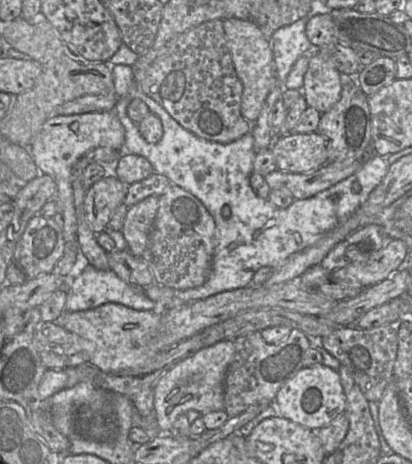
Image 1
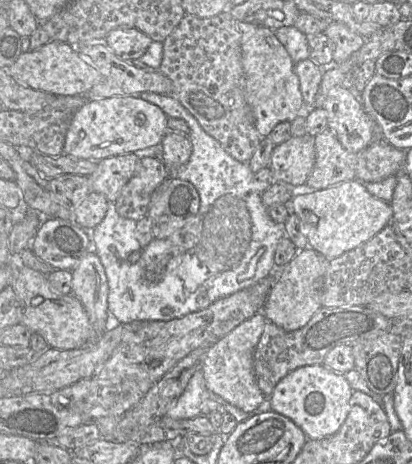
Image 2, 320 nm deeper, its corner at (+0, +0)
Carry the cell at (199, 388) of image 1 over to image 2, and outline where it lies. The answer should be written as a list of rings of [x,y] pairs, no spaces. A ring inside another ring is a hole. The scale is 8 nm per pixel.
[[[262,312],[256,313],[210,346],[201,362],[207,388],[244,412],[254,411],[265,400],[254,377],[253,354],[266,322]]]

